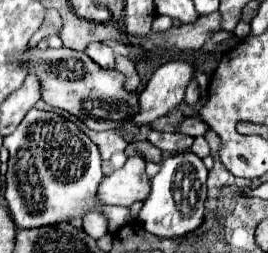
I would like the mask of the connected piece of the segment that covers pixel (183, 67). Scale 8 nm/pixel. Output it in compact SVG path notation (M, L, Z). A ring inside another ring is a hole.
M172 60L162 64L146 88L140 94L140 112L136 114L136 124L154 122L160 116L166 116L170 110L178 108L188 82L194 76L194 64L186 60Z

